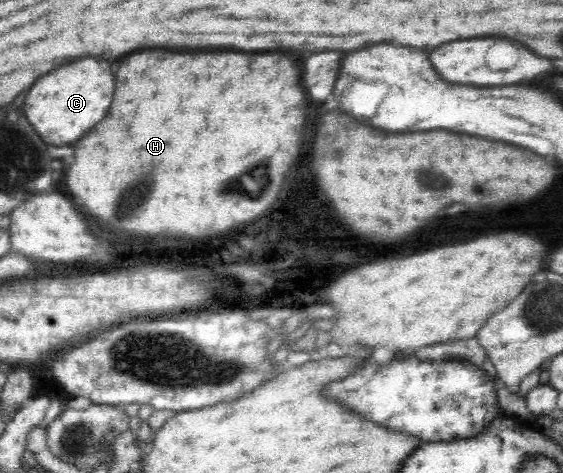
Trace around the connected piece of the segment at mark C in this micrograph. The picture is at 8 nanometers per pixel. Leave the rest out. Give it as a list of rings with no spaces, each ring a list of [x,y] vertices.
[[[80,58],[32,84],[24,100],[24,116],[44,142],[52,146],[72,144],[84,136],[82,132],[88,132],[100,120],[104,120],[108,106],[112,104],[112,94],[114,76],[110,72],[110,64],[106,60]]]

